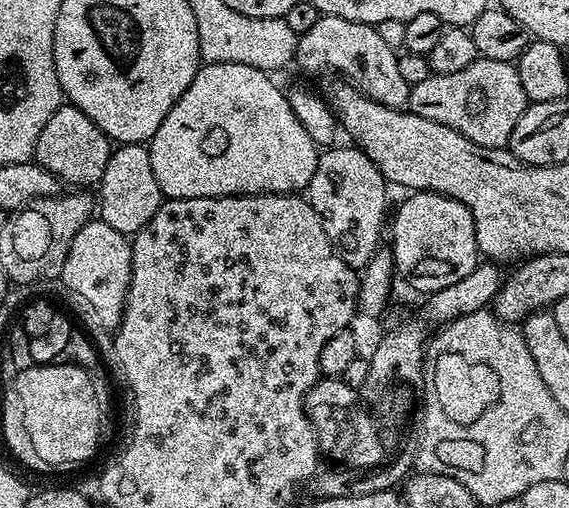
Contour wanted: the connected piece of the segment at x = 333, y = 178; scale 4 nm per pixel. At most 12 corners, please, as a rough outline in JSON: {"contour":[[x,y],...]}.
{"contour":[[359,148],[319,155],[306,197],[340,259],[381,249],[388,194]]}

